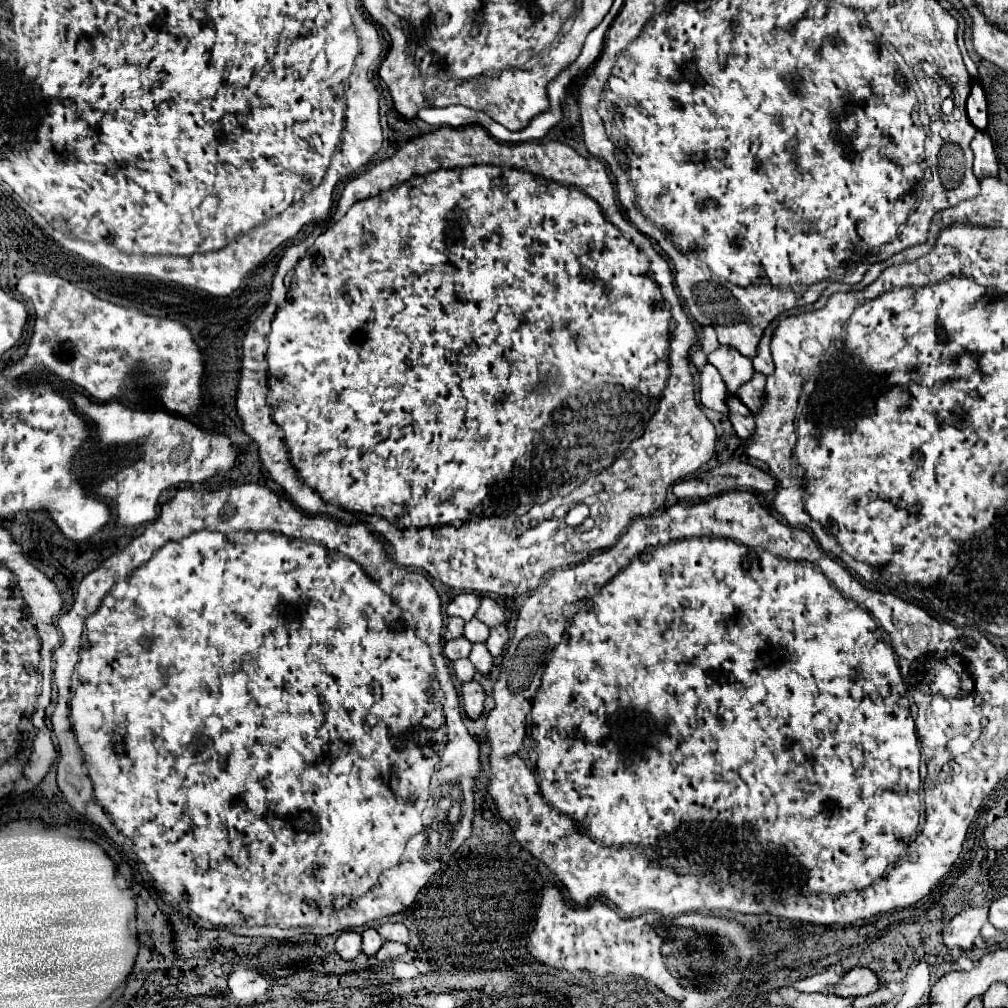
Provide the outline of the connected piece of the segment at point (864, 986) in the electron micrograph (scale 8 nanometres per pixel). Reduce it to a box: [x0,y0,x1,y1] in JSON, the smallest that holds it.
[835,967,879,997]

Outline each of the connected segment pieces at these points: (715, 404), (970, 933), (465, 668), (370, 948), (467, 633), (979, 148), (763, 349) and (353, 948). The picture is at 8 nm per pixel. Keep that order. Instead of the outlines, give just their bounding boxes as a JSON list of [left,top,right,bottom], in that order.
[[699,363,727,413],[943,907,987,949],[451,659,475,681],[363,927,383,955],[463,619,489,643],[971,131,999,179],[753,335,775,375],[335,931,361,961]]

